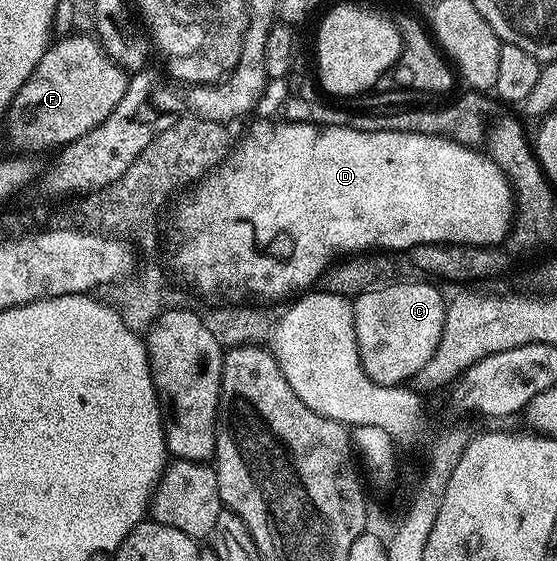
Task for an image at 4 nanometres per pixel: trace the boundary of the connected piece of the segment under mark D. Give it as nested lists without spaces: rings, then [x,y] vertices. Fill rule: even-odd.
[[[256,122],[248,127],[241,147],[234,149],[222,161],[207,180],[196,183],[193,198],[181,206],[181,247],[173,254],[173,266],[181,278],[197,294],[205,298],[218,298],[221,304],[265,304],[281,302],[284,298],[300,296],[318,285],[320,276],[342,256],[361,256],[366,252],[408,252],[414,246],[439,244],[440,246],[500,247],[510,237],[515,222],[514,190],[508,179],[492,162],[487,153],[462,142],[452,142],[434,134],[415,132],[359,132],[356,125],[318,126],[259,126]]]

